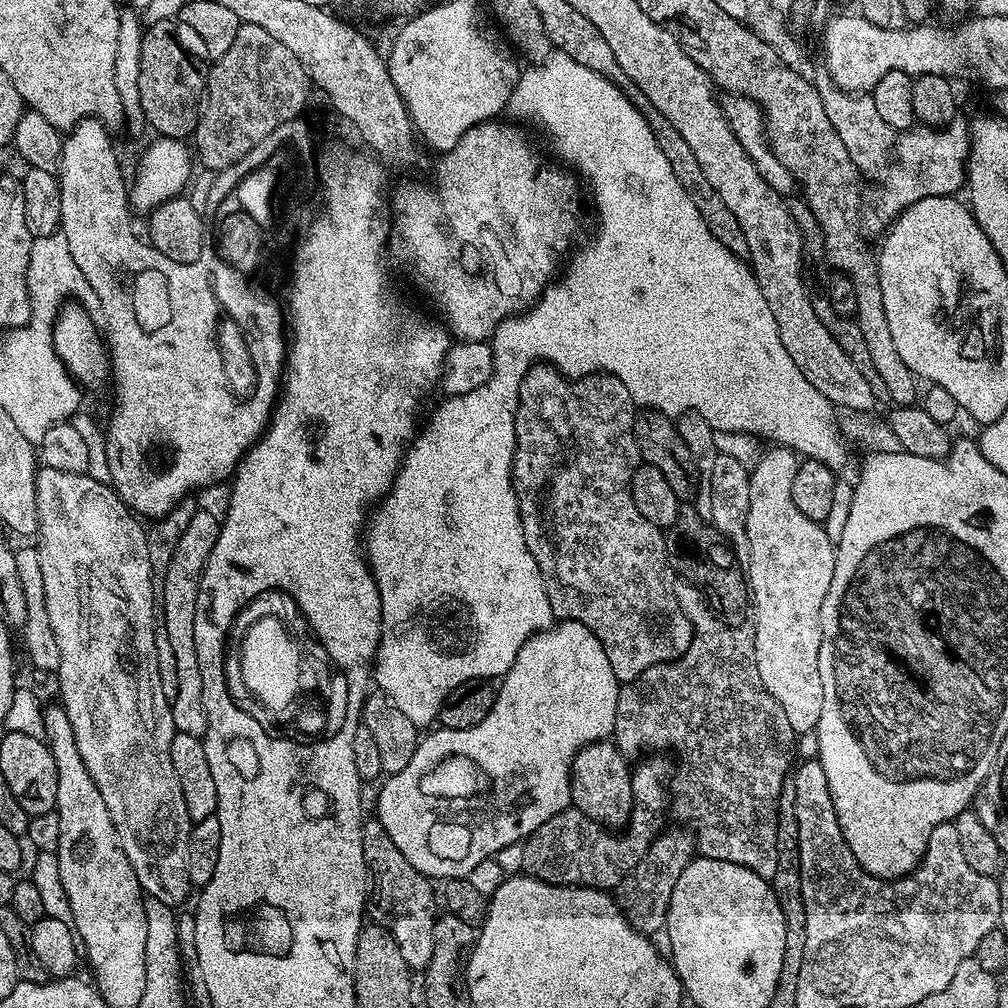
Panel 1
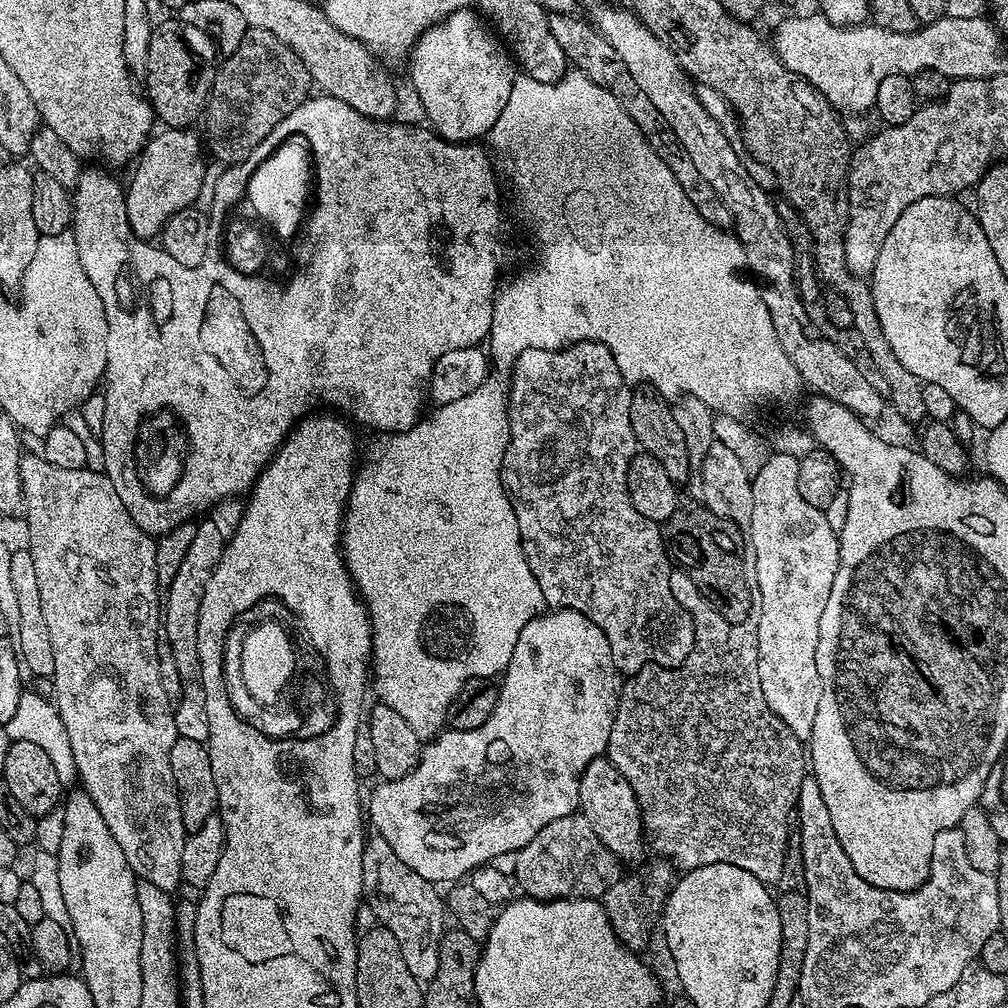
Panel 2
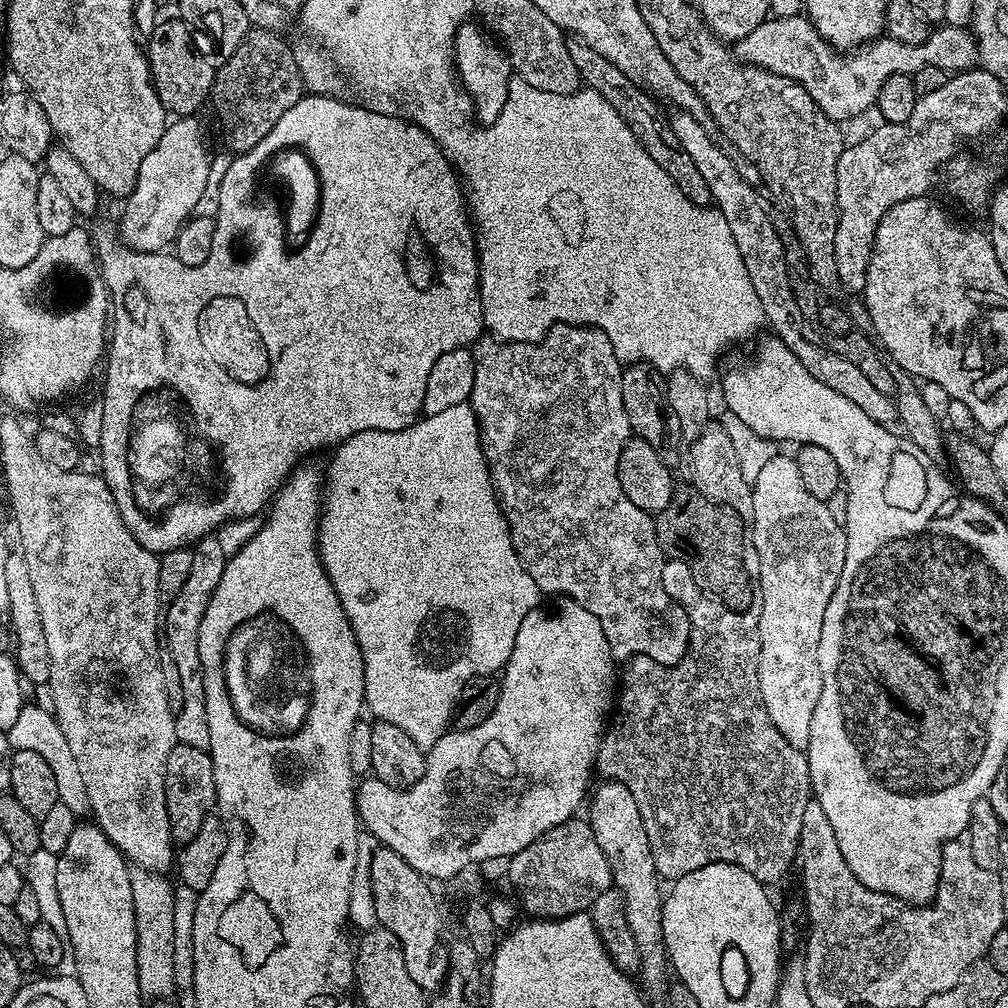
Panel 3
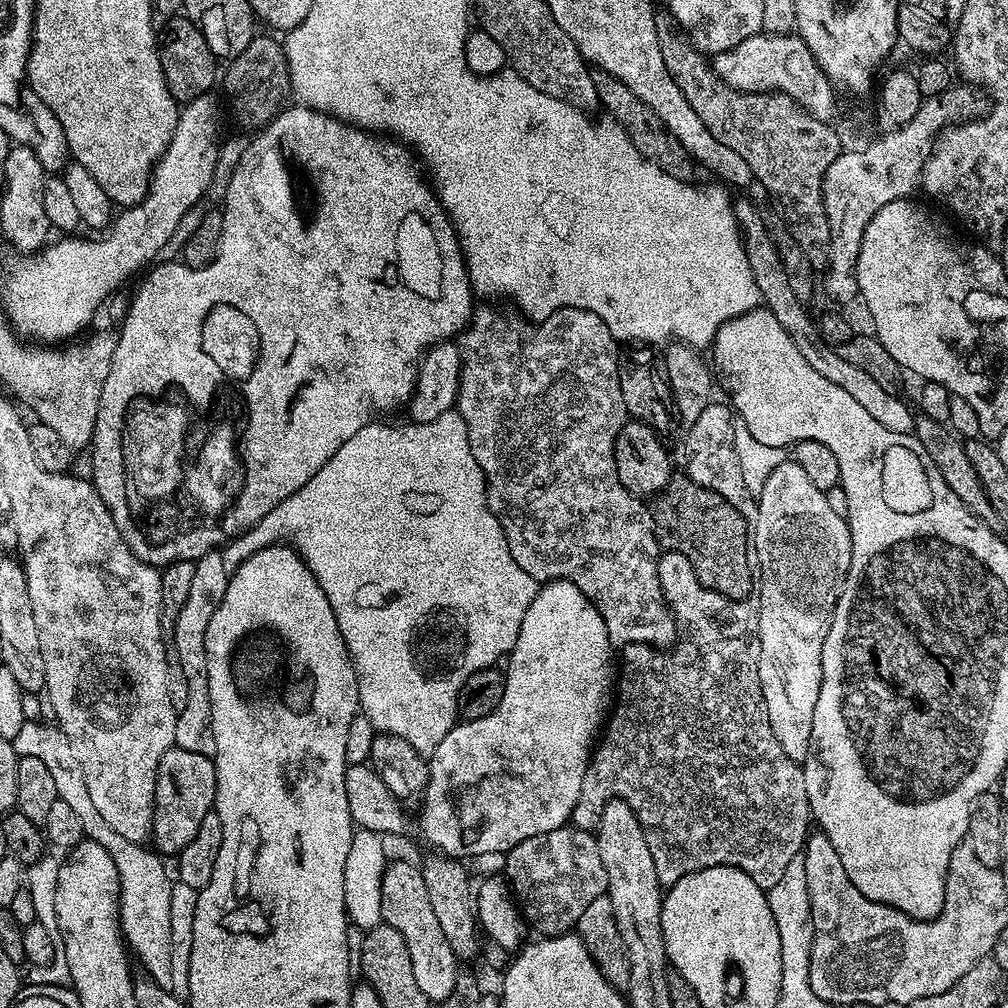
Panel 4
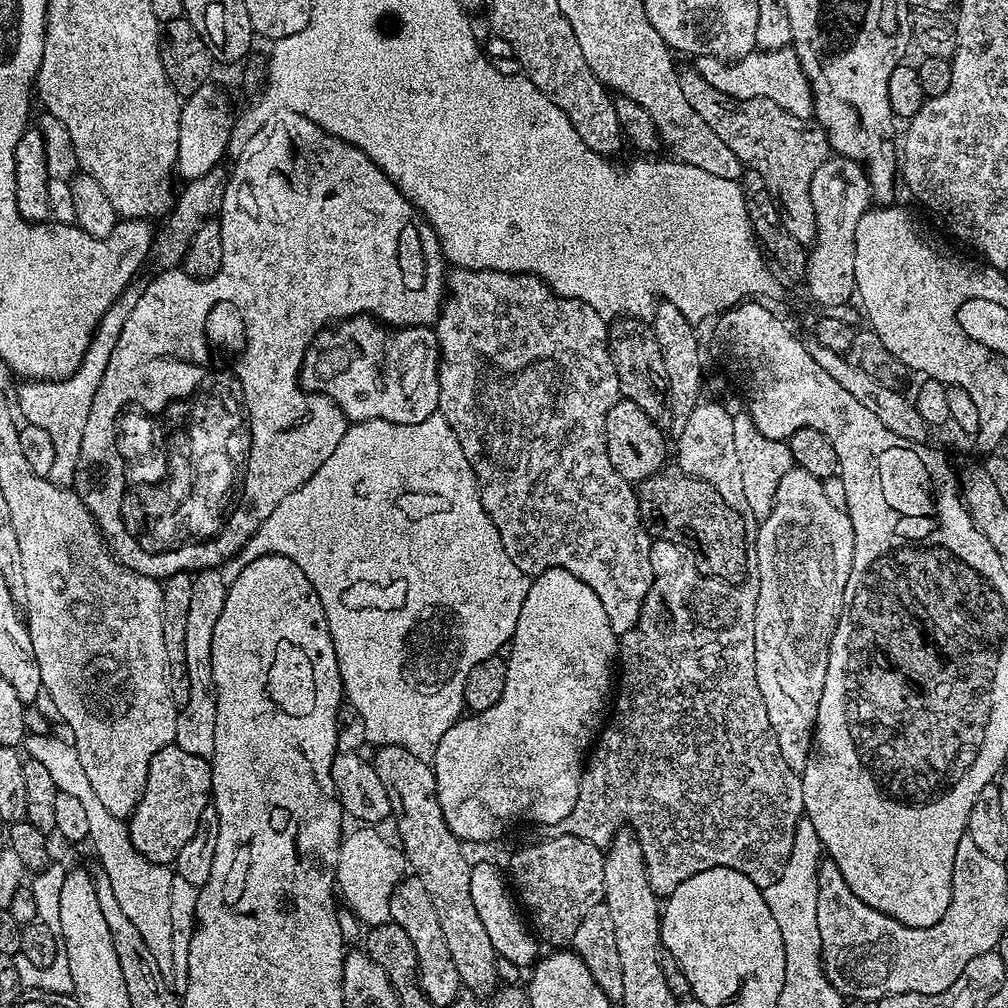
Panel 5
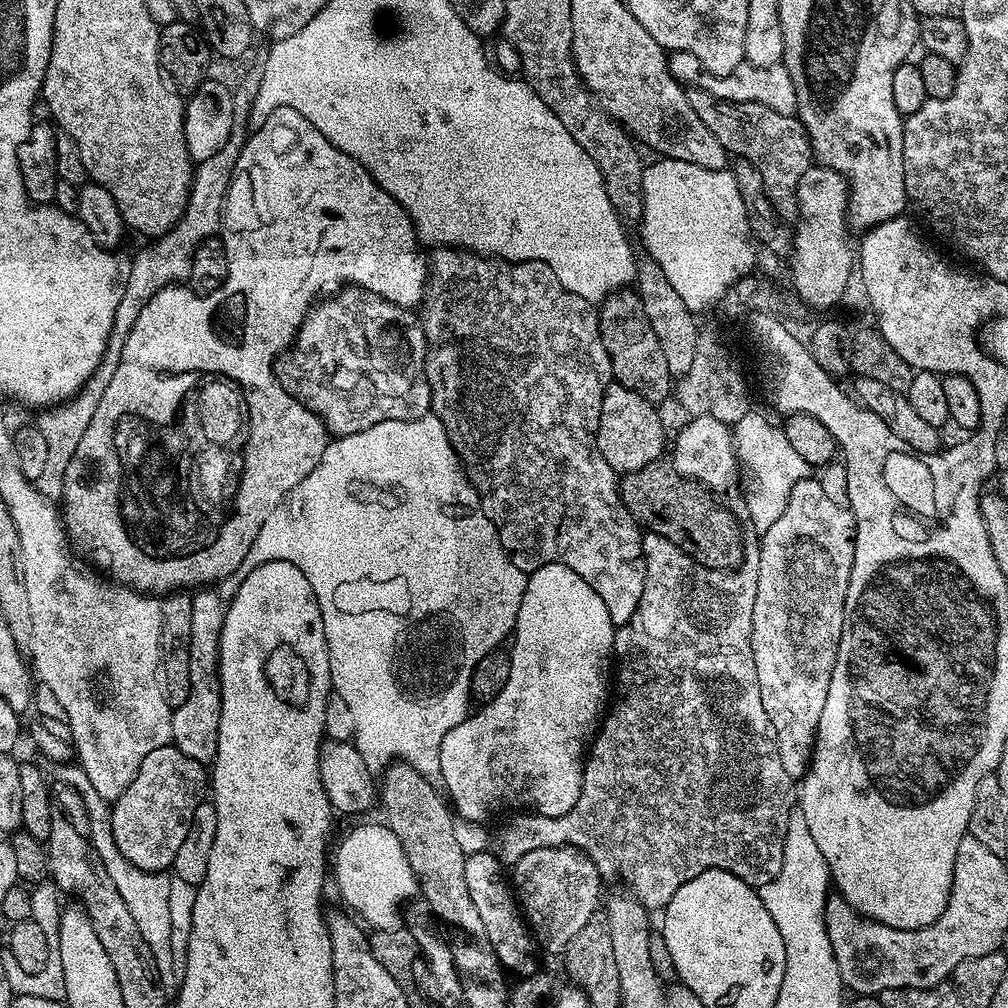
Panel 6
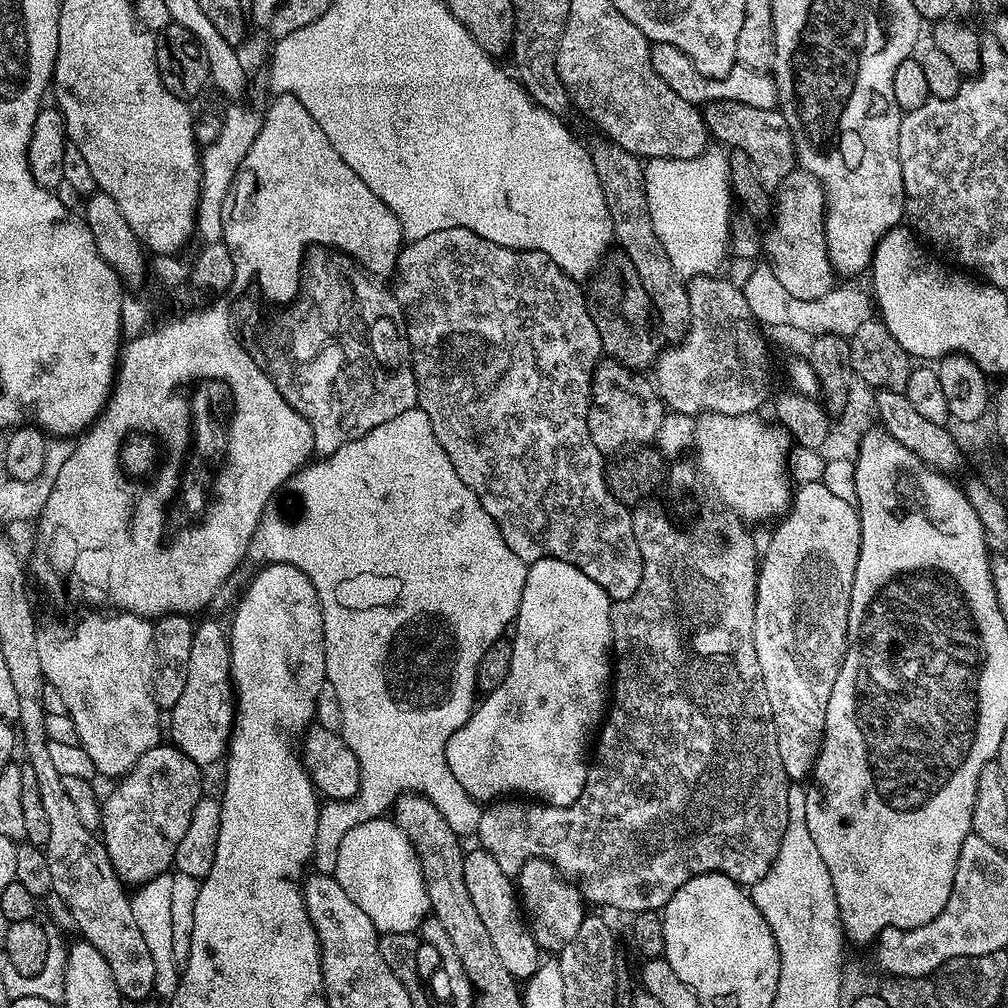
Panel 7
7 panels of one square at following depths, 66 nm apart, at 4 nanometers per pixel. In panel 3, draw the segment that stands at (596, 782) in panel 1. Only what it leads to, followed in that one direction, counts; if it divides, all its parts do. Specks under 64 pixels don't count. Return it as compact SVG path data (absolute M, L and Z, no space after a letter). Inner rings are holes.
M605 779L600 783L604 784L598 785L597 788L595 785L591 789L586 819L592 828L594 842L598 842L602 854L606 854L606 862L612 871L613 885L620 892L620 899L624 901L630 934L634 942L638 942L639 983L649 997L663 997L666 981L669 979L667 976L670 976L670 961L668 953L664 950L662 934L662 877L656 869L650 838L646 838L646 826L642 822L642 810L638 810L634 794L630 794L630 790L626 790L626 786L622 786L622 782L617 780Z

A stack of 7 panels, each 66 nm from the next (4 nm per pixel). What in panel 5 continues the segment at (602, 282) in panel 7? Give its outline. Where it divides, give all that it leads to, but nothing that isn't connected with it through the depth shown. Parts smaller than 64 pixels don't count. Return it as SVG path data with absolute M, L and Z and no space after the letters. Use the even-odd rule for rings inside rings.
M640 318L613 319L608 324L608 349L614 362L614 370L618 370L621 397L646 410L651 420L663 421L663 416L667 417L670 412L668 379L666 365L662 362L662 350L658 350L651 323Z

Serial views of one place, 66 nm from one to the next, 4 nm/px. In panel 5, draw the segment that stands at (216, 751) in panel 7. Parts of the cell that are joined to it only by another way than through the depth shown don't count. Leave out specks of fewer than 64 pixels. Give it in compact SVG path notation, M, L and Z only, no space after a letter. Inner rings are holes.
M206 568L202 572L197 572L192 577L194 582L194 590L190 597L190 614L186 614L186 670L188 671L188 697L186 702L179 705L176 713L176 738L175 743L182 749L186 750L186 754L198 754L205 758L210 758L214 754L214 722L216 721L216 694L212 686L212 643L214 642L214 622L218 622L218 614L222 614L222 606L224 599L228 593L228 585L222 582L222 574L215 568Z

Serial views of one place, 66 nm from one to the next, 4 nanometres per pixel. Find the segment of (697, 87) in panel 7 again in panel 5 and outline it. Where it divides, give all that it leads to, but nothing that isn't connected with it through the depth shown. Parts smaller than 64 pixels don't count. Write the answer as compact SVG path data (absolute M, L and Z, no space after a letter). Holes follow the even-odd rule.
M791 46L779 48L777 52L754 50L742 59L731 62L713 56L698 56L695 57L694 67L702 78L706 78L706 82L710 82L710 86L714 86L714 90L722 90L722 94L733 96L735 100L770 98L770 102L778 102L782 110L798 118L813 119L812 87Z

